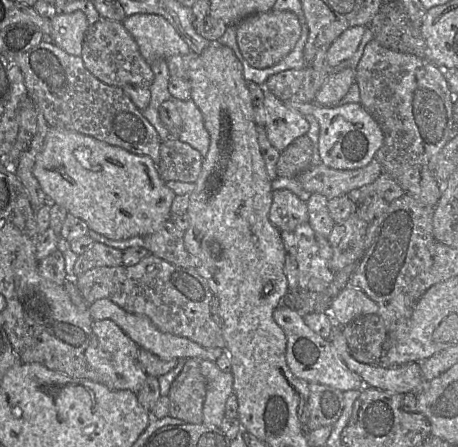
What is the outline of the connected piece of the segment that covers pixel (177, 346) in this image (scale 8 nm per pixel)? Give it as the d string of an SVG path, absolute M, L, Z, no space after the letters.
M98 299L88 305L93 321L108 319L114 322L138 347L143 348L162 360L201 358L204 348L197 343L180 336L160 331L151 320L142 314L133 314L123 310L109 299Z

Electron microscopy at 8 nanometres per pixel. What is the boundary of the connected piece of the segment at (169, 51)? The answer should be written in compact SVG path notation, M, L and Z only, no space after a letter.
M134 14L123 20L123 26L136 41L147 63L173 55L191 56L191 49L175 28L162 16Z

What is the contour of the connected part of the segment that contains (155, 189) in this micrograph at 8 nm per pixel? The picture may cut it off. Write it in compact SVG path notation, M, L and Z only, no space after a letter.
M49 127L43 148L36 157L33 174L48 201L66 208L68 213L83 220L89 229L112 240L143 237L171 220L175 194L161 179L156 164L147 155L137 155L75 131Z

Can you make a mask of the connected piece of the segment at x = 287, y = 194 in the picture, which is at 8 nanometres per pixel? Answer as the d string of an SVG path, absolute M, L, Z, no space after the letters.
M273 190L272 203L269 210L269 220L279 231L288 231L293 233L298 225L308 222L307 203L290 190Z

